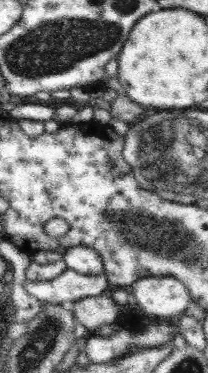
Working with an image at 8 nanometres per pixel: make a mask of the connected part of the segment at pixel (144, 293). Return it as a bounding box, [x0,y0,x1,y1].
[127,277,192,319]

